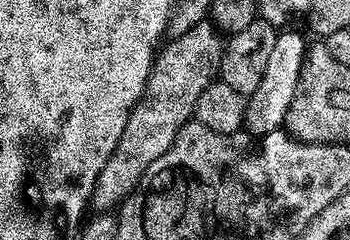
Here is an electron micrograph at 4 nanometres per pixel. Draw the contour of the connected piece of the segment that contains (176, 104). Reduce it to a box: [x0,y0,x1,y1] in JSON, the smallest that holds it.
[90,19,221,210]

